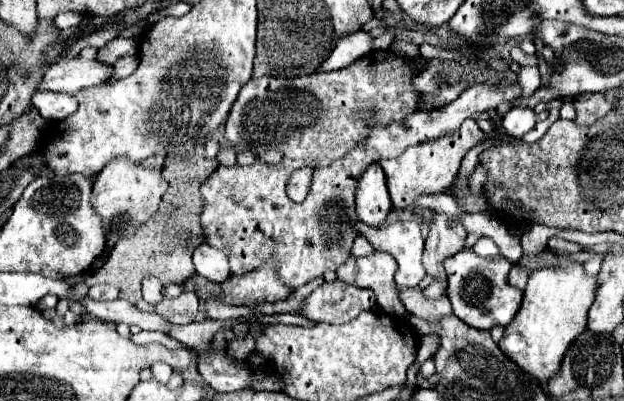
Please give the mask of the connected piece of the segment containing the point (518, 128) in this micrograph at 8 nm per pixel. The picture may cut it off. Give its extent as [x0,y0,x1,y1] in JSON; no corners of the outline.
[502,108,537,139]

